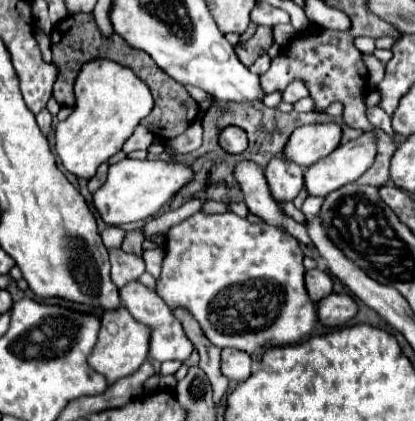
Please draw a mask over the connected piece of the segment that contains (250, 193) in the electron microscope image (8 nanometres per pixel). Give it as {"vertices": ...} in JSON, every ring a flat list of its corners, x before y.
{"vertices":[[252,160,238,162,234,166,234,178,236,178,236,182,242,188,244,202,246,202,246,206,248,206,248,210,252,214,264,216,264,222,266,224,282,226,296,240,300,240,304,244,310,244,310,238,308,238,306,228,302,224,298,224,294,218,282,214,280,208,274,204,274,198,270,196,270,190,268,190,264,172,262,172,262,168,256,162,252,162]]}

